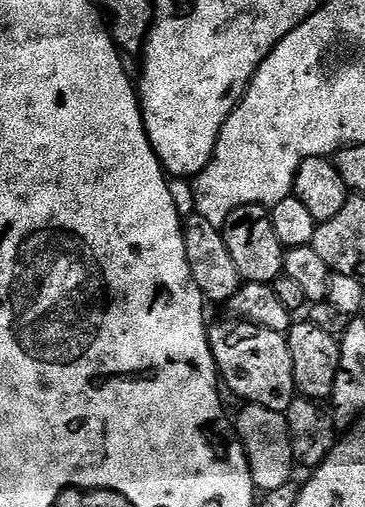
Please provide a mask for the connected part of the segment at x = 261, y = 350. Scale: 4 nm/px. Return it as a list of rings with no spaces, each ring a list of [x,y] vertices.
[[[226,320],[209,327],[210,350],[214,353],[214,362],[218,365],[221,381],[238,398],[243,398],[243,403],[268,408],[277,414],[285,414],[296,397],[294,377],[292,376],[292,352],[286,343],[287,335],[272,332],[263,326],[241,320]]]

